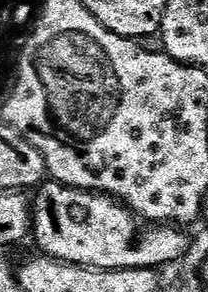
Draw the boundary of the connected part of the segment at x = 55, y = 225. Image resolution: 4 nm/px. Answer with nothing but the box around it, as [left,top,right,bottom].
[31,179,191,270]

